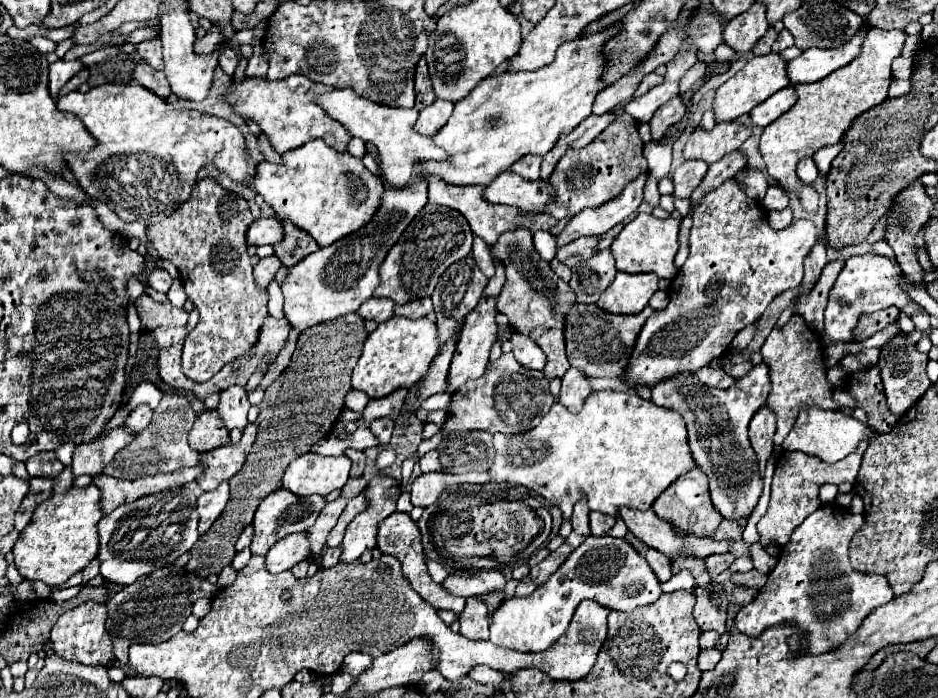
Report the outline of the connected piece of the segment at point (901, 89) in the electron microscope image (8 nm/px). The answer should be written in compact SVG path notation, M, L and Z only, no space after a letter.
M894 79L892 83L890 83L890 89L888 89L888 97L898 97L898 95L904 95L906 91L910 89L910 81L906 81L906 79Z

